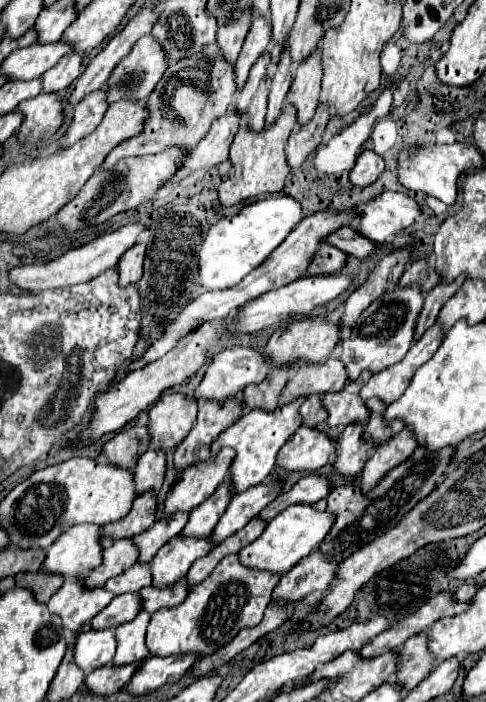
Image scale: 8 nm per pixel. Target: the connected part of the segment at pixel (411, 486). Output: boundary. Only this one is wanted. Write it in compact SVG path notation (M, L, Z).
M416 448L410 460L404 460L402 464L392 468L370 492L362 492L360 486L356 484L334 488L332 494L326 498L326 502L328 502L328 512L336 514L336 520L328 536L322 540L320 552L330 554L330 558L336 564L340 564L352 552L372 542L374 538L382 536L444 480L450 460L454 458L454 452L456 448L442 448L442 452L422 452L422 448Z

